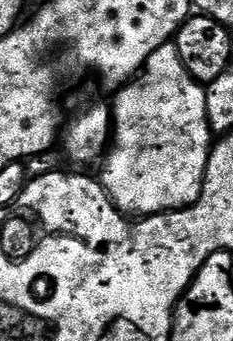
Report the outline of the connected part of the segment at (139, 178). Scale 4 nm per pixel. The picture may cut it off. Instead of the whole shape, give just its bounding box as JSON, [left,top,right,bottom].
[100,42,212,218]

